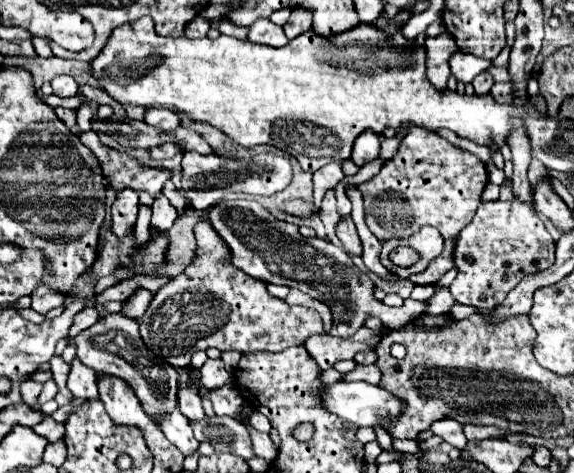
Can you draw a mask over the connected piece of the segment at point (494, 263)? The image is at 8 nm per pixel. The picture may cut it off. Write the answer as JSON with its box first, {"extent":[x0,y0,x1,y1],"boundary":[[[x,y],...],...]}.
{"extent":[451,119,555,307],"boundary":[[[511,119],[511,133],[507,145],[513,155],[513,201],[483,201],[469,227],[463,227],[455,245],[455,265],[459,269],[451,283],[451,295],[471,307],[497,307],[507,293],[525,277],[537,271],[545,271],[553,265],[555,241],[545,229],[543,221],[533,215],[529,207],[531,183],[527,181],[527,167],[531,163],[531,145],[525,131],[525,121]]]}

